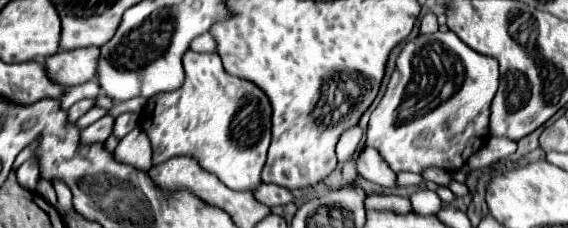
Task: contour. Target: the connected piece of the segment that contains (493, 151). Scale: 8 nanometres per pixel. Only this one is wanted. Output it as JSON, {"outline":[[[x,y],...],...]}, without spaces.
{"outline":[[[491,138],[489,142],[485,142],[479,152],[475,152],[461,169],[452,172],[452,178],[458,182],[465,183],[467,176],[473,172],[473,170],[479,170],[479,168],[487,168],[491,166],[493,162],[509,156],[511,152],[517,150],[517,142],[513,140],[507,140],[507,138]]]}

